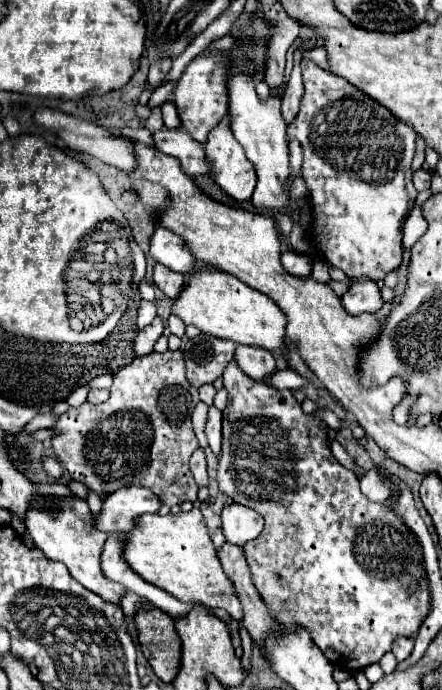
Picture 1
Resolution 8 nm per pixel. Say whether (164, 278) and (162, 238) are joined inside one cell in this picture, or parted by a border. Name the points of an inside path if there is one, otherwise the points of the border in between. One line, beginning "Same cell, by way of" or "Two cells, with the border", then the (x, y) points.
Two cells, with the border (157, 263), (163, 264), (165, 265), (165, 267), (168, 267), (173, 271), (183, 273), (183, 275), (186, 275), (187, 277)

